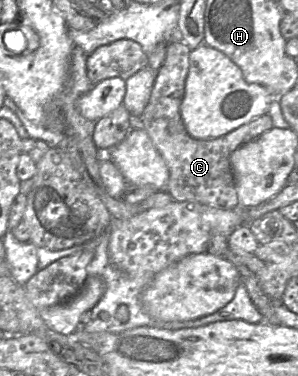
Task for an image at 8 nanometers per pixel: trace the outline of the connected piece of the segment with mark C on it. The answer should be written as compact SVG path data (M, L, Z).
M172 42L166 47L165 60L156 73L150 99L141 117L140 126L148 133L152 143L164 159L169 170L166 191L175 201L197 202L219 209L239 207L234 175L230 164L230 155L241 145L257 138L273 128L272 119L268 114L259 116L252 121L232 130L231 132L212 139L195 139L189 135L180 114L180 105L184 96L185 81L189 70L189 54L191 49L183 42Z

